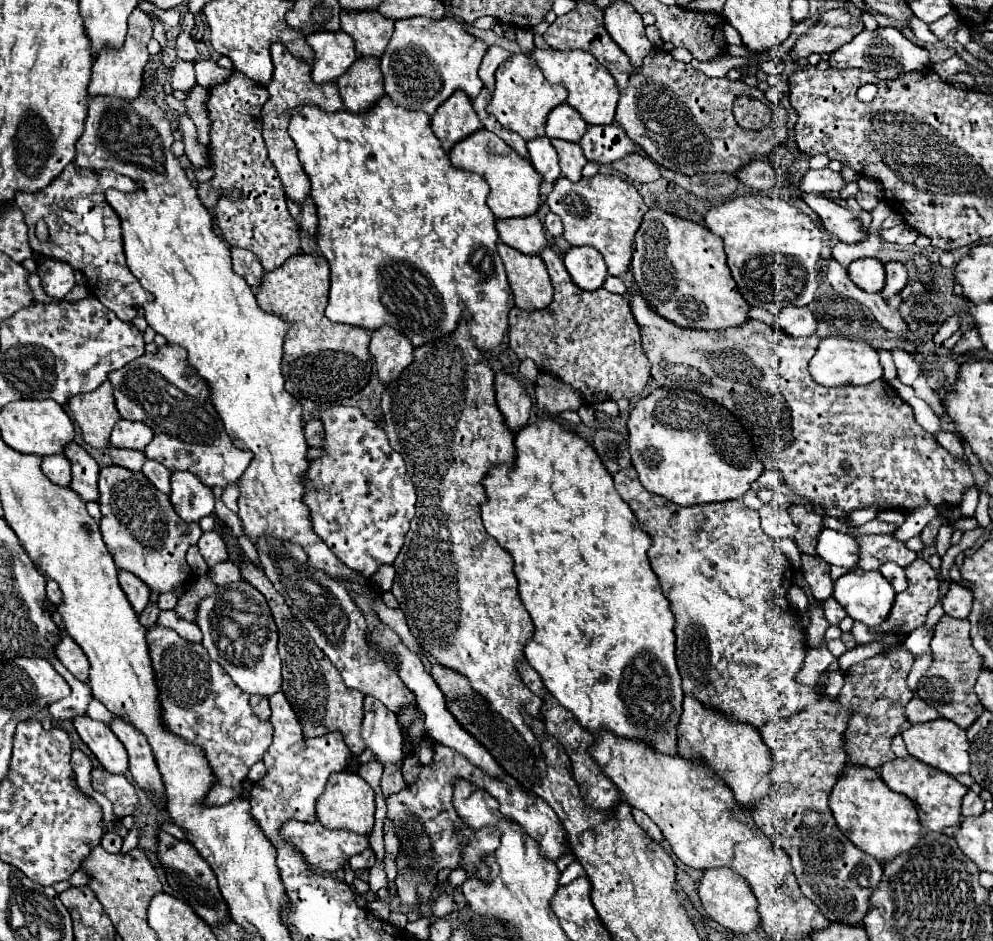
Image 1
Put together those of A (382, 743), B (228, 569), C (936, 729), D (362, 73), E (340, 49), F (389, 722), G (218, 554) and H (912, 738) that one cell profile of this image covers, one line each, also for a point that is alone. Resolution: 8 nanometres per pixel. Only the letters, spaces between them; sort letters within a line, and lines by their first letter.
A F
B
C H
D
E
G

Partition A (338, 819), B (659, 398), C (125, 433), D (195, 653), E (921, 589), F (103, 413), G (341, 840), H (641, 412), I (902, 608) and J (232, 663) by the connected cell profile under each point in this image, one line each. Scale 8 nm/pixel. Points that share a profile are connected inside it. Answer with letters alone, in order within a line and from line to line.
A
B H
C
D
E I
F
G
J

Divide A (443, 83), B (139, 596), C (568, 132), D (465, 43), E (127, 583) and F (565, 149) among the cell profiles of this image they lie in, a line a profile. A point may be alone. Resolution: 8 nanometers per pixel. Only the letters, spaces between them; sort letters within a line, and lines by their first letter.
A D
B E
C
F

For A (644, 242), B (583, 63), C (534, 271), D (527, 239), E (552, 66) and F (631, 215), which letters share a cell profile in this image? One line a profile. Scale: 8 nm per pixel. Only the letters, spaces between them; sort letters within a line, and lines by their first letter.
A
B E
C
D
F

